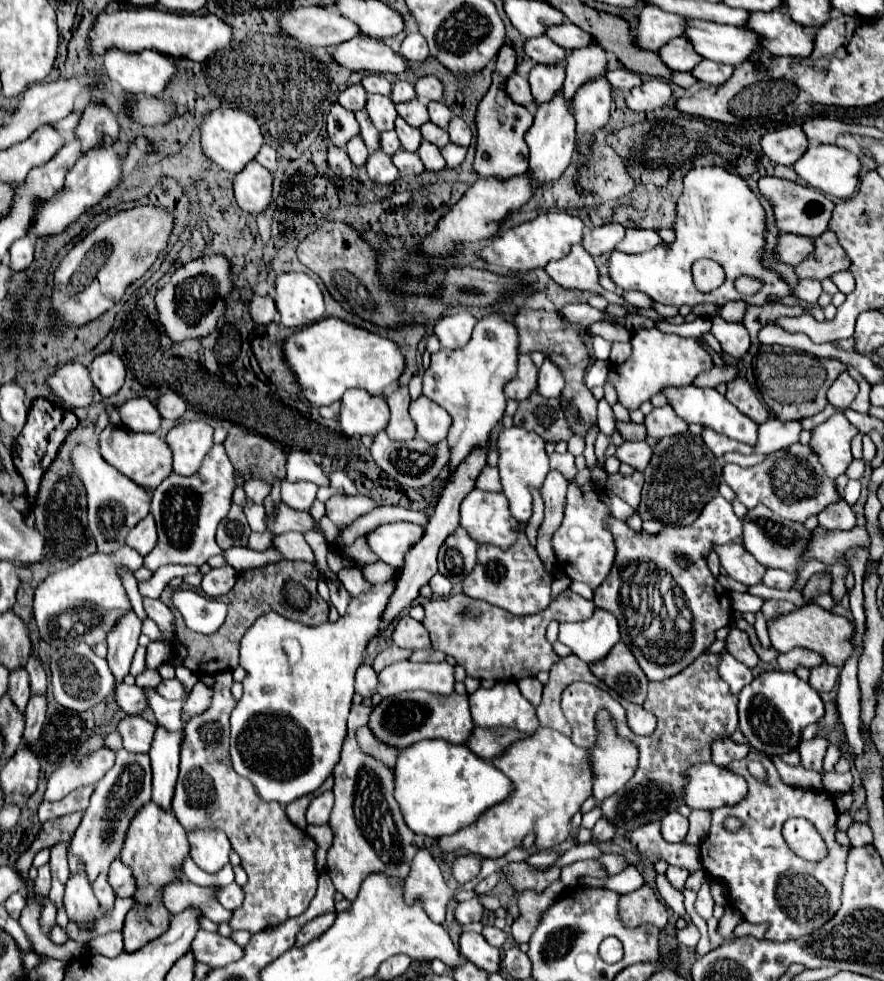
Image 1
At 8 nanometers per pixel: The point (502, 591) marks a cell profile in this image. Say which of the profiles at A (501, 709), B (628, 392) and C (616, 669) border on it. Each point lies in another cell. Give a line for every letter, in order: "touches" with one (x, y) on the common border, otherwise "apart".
A: apart
B: apart
C: apart

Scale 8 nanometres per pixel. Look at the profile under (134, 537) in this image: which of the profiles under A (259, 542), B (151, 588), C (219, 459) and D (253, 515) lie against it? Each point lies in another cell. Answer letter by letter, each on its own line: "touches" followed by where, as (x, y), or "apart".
A: apart
B: apart
C: touches (156, 531)
D: apart

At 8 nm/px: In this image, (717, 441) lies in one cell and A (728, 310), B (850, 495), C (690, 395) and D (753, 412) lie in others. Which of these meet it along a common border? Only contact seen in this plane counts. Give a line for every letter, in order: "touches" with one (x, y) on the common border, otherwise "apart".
A: apart
B: apart
C: touches (728, 436)
D: apart

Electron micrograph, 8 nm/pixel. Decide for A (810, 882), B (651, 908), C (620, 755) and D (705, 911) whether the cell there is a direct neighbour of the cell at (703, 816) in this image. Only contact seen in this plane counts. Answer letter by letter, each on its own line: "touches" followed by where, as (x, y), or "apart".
A: touches (708, 828)
B: apart
C: apart
D: apart

